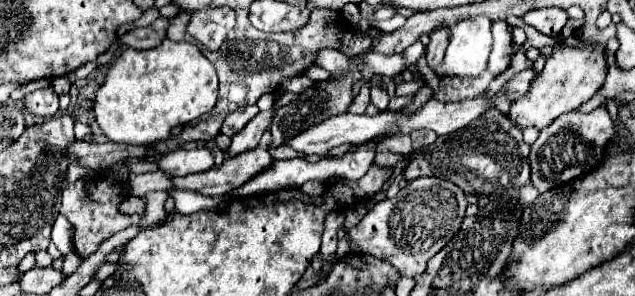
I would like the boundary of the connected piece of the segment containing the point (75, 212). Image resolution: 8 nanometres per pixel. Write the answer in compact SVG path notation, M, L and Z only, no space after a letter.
M108 172L96 174L88 180L80 178L80 180L64 186L60 214L66 216L68 222L74 226L74 248L76 248L78 256L86 258L86 256L94 254L106 238L110 238L112 234L116 234L118 230L122 230L130 224L146 226L146 228L156 228L162 224L162 218L166 216L166 210L164 210L164 202L168 198L166 192L150 192L144 196L146 214L122 214L118 210L118 206L126 196L128 196L128 190L126 190L124 182L114 182Z

